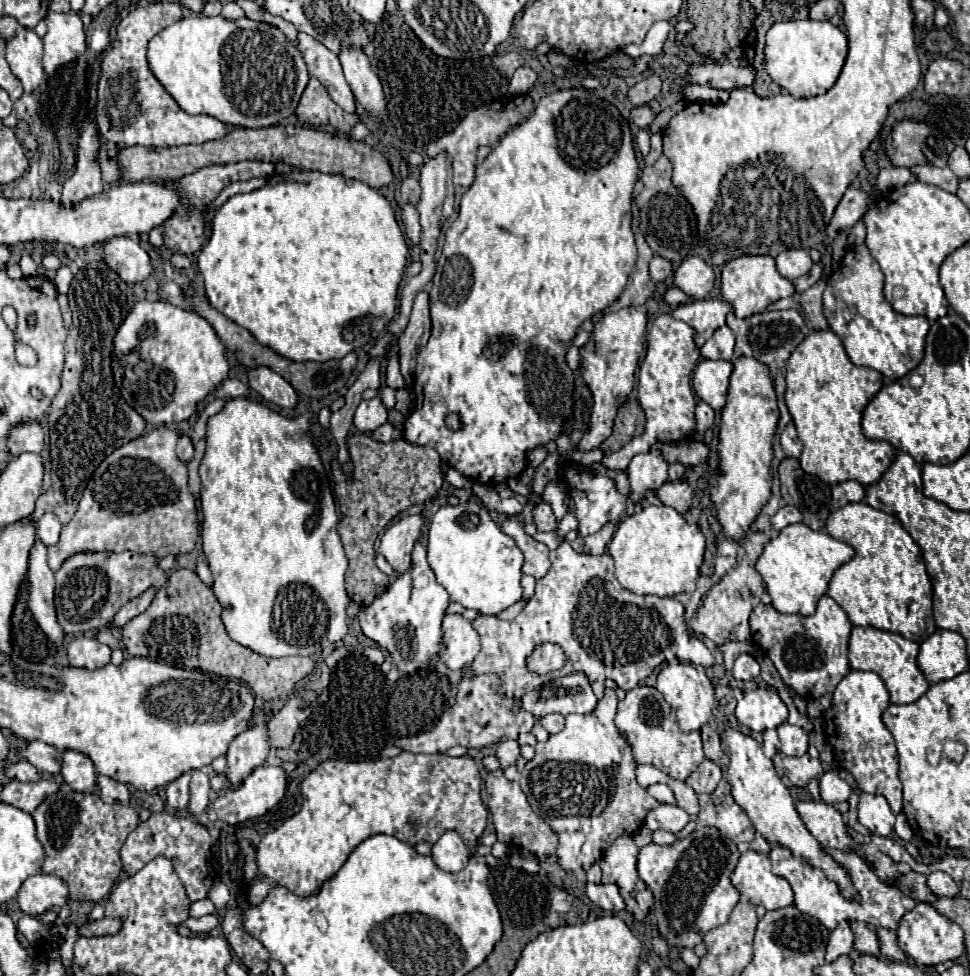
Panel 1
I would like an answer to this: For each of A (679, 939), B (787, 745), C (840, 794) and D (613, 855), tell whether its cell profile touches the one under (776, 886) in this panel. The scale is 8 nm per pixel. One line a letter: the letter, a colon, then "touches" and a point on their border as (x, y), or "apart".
A: touches (732, 881)
B: apart
C: apart
D: apart

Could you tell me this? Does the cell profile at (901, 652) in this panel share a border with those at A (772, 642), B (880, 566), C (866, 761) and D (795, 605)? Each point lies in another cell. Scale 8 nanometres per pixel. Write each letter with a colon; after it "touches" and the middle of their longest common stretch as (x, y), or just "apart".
A: touches (847, 649)
B: touches (889, 631)
C: touches (880, 679)
D: apart

